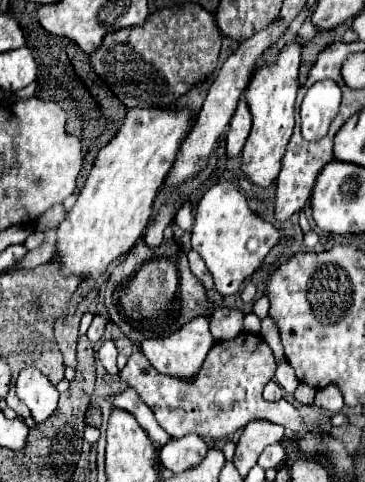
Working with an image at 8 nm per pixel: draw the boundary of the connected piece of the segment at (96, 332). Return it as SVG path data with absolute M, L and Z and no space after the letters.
M95 316L89 330L87 330L87 338L91 344L97 344L105 332L105 326L107 326L107 318L105 316Z

